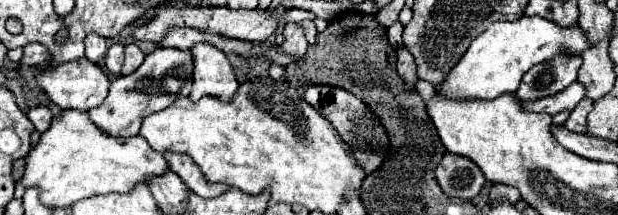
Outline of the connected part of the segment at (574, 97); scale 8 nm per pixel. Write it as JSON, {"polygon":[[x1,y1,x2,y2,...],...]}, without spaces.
{"polygon":[[574,81,572,85,568,85,564,91,546,97,546,99,538,99,534,103,522,101,524,109,528,111,536,111,536,113,548,113,548,115,556,115,560,111,572,111,582,99,586,97,586,87,580,81]]}

